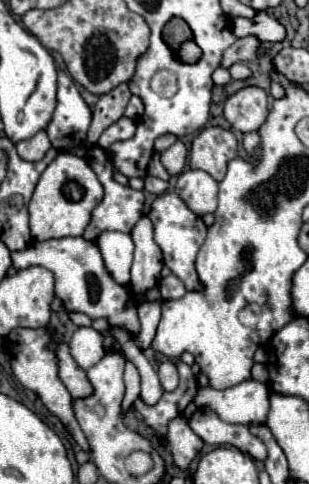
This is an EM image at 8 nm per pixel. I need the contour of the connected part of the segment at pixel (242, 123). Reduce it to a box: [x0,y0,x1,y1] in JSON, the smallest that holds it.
[225,87,269,133]

